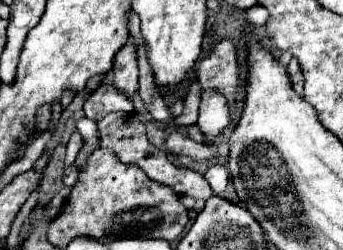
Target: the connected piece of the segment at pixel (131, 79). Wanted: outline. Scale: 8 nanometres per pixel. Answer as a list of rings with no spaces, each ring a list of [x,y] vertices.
[[[128,39],[124,49],[116,55],[114,61],[114,85],[120,93],[132,97],[138,91],[138,65],[136,65],[136,43]]]

